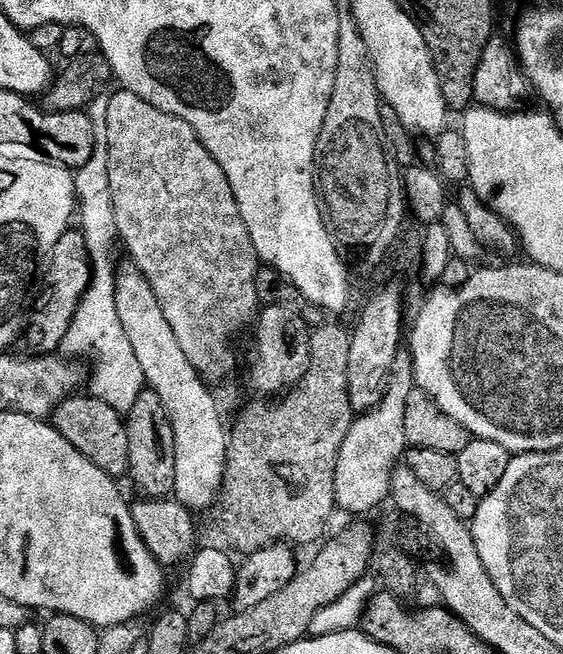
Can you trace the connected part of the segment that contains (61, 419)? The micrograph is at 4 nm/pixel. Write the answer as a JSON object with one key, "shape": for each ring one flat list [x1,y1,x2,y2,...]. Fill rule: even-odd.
{"shape":[[73,394,68,400,56,407,54,426,87,460,94,462,107,476,127,477,130,468,130,438,125,417,114,406,95,400,91,394]]}

